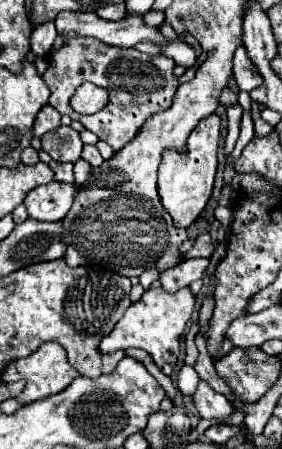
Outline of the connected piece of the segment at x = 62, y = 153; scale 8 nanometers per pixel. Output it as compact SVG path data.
M63 125L45 133L41 137L41 145L43 151L47 151L53 157L53 161L69 161L69 163L75 163L81 157L81 149L83 149L83 141L79 133Z

